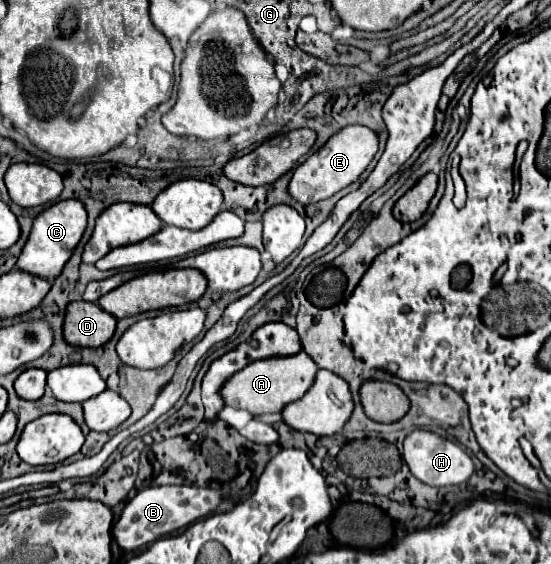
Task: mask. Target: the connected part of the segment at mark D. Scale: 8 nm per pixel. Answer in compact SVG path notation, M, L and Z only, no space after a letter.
M73 301L67 305L63 339L73 347L101 347L115 333L117 319L97 303Z

